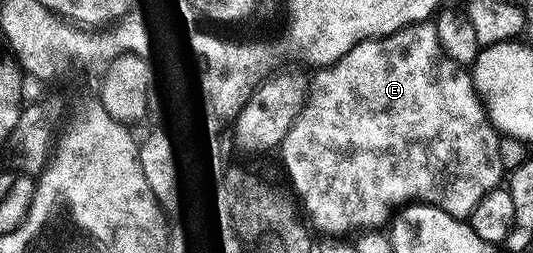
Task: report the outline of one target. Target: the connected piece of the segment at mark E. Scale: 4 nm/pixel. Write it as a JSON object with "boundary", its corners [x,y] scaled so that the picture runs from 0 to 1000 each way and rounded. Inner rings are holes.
{"boundary":[[[775,87],[771,103],[760,103],[754,119],[743,119],[719,150],[694,150],[689,166],[670,166],[638,237],[630,237],[621,261],[606,261],[595,281],[589,328],[580,328],[572,403],[567,407],[567,439],[555,458],[540,538],[525,581],[529,632],[537,648],[537,672],[544,684],[557,779],[578,846],[589,830],[582,862],[597,862],[591,913],[612,933],[657,933],[674,917],[702,917],[722,897],[737,866],[743,838],[756,814],[771,806],[797,806],[822,814],[833,838],[848,854],[874,870],[880,866],[886,822],[901,806],[901,791],[917,751],[936,747],[946,676],[938,648],[938,530],[927,510],[927,490],[912,451],[912,427],[897,391],[897,356],[889,340],[884,281],[865,261],[856,237],[848,237],[833,206],[826,174],[826,142],[818,126],[814,87]]]}

